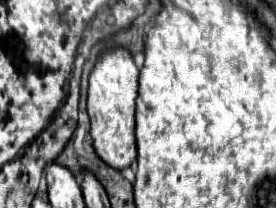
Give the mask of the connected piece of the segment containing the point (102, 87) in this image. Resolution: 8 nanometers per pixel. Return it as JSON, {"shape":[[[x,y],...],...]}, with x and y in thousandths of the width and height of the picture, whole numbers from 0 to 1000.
{"shape":[[[417,231],[366,260],[322,365],[315,538],[330,567],[330,663],[344,731],[388,798],[453,817],[496,769],[489,712],[489,481],[504,462],[504,337],[460,240]]]}

